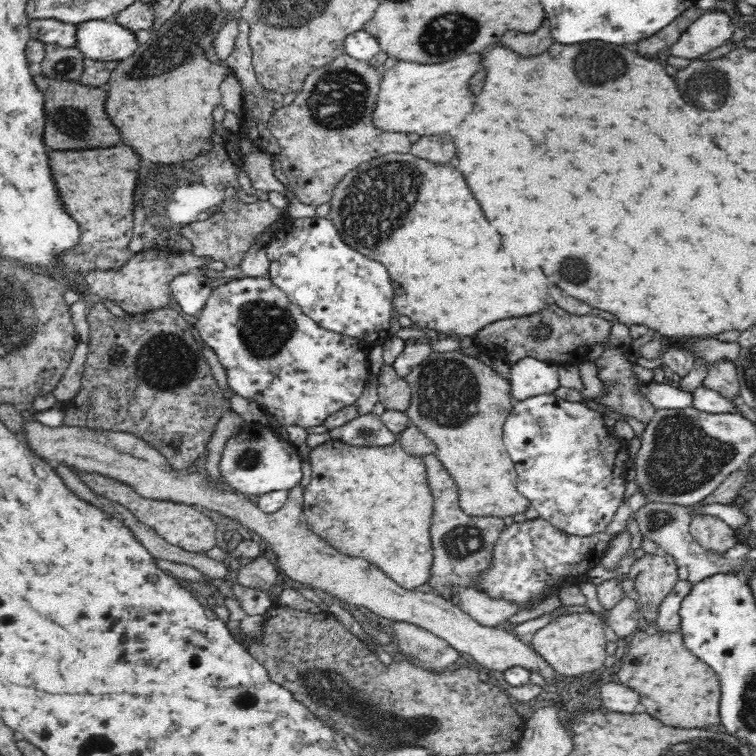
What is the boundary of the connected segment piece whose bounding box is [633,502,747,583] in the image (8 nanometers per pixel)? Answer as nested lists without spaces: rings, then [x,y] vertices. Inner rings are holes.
[[[649,502],[634,514],[633,529],[639,538],[646,537],[663,548],[663,552],[674,557],[677,566],[687,566],[689,575],[687,579],[691,583],[708,578],[713,574],[724,574],[742,569],[747,560],[744,558],[728,558],[726,553],[718,553],[704,549],[698,541],[690,534],[689,524],[693,517],[688,510],[689,506],[678,504],[664,504],[660,502]]]

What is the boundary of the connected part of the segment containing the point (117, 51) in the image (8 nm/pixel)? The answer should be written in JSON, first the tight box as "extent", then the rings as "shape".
{"extent":[77,19,137,61],"shape":[[[94,19],[77,25],[77,47],[85,58],[95,61],[121,61],[134,54],[137,46],[134,32],[113,19]]]}

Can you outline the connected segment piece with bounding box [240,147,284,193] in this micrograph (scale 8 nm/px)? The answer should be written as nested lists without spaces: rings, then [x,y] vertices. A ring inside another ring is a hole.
[[[252,148],[250,154],[241,159],[241,170],[246,172],[253,187],[264,192],[282,192],[284,185],[278,181],[272,169],[272,154]]]

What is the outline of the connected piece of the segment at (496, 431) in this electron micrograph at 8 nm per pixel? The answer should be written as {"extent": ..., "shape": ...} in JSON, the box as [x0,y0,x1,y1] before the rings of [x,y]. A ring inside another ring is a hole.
{"extent":[405,351,531,516],"shape":[[[459,351],[432,352],[405,376],[411,390],[411,401],[405,414],[436,446],[438,458],[459,488],[459,505],[470,516],[514,516],[524,513],[531,502],[517,490],[517,471],[503,440],[503,427],[510,415],[511,385],[477,357]]]}

